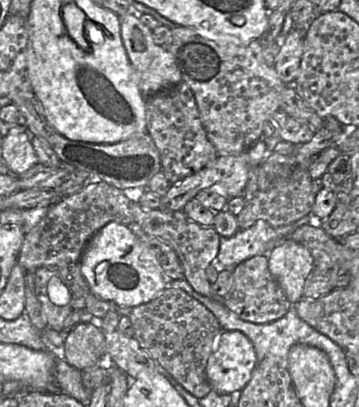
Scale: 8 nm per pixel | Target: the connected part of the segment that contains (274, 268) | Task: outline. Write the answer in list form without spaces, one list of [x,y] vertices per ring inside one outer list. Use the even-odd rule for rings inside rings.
[[[284,240],[268,255],[268,268],[292,304],[302,300],[305,282],[314,268],[309,250],[294,240]]]

